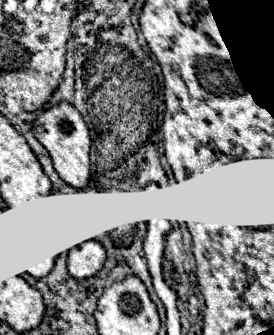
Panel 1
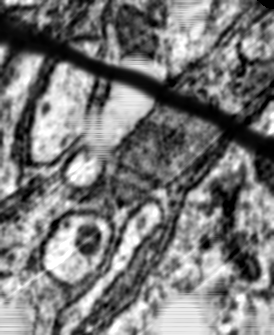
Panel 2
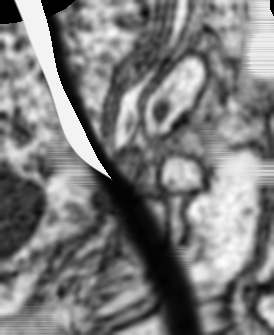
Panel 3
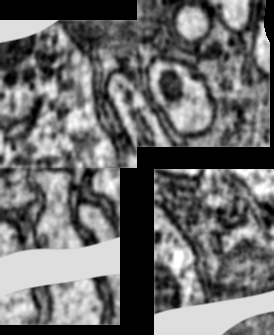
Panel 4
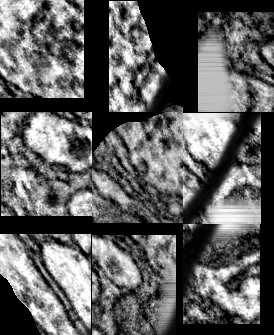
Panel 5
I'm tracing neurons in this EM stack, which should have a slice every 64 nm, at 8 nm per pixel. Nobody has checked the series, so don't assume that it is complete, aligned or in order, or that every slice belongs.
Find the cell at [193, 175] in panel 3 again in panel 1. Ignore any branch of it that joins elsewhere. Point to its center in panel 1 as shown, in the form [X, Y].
[86, 260]

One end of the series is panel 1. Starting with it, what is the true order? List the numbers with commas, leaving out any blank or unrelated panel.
1, 2, 4, 5, 3

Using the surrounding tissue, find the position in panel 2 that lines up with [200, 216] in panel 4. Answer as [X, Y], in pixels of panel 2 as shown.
[230, 107]

